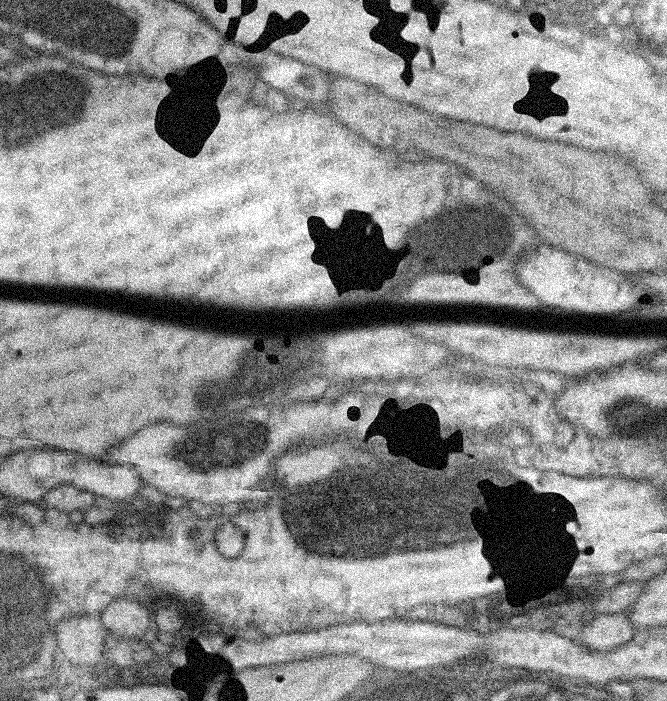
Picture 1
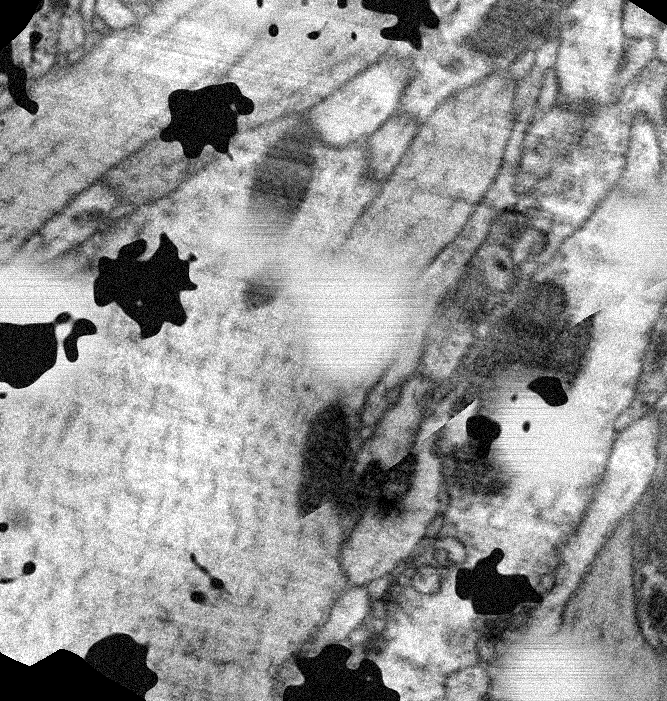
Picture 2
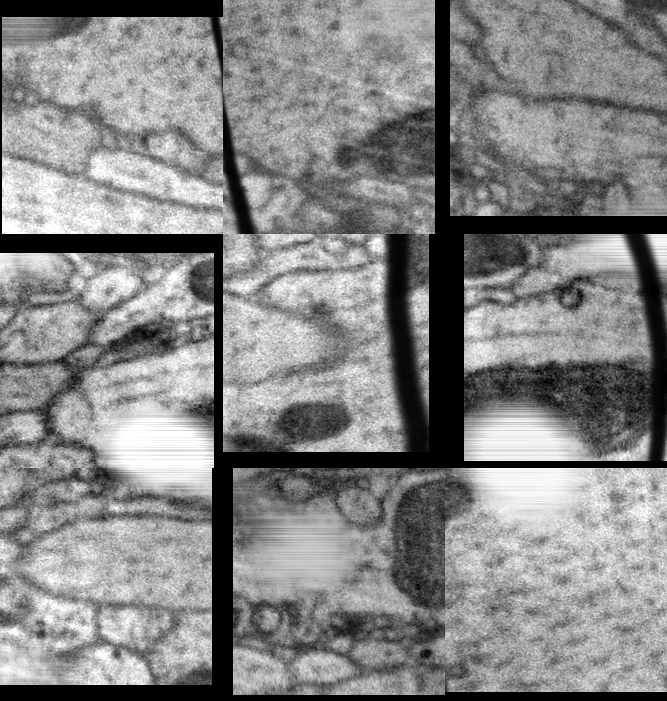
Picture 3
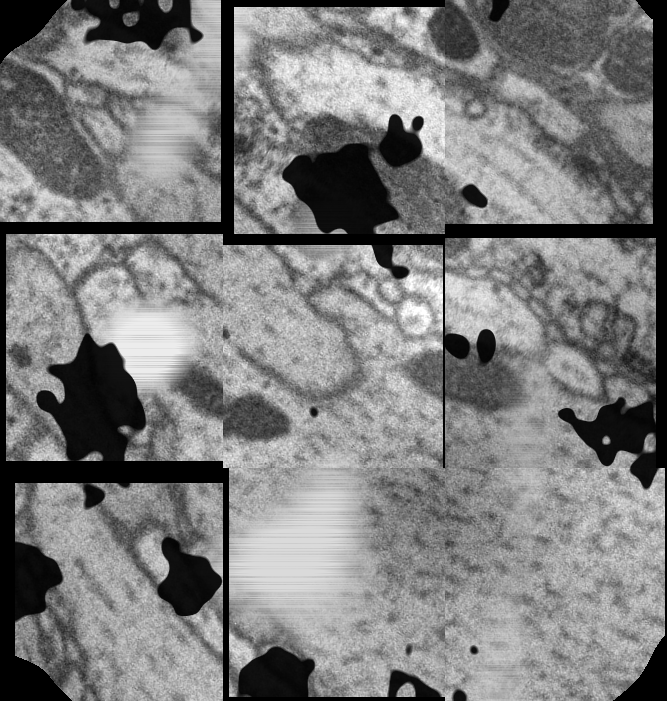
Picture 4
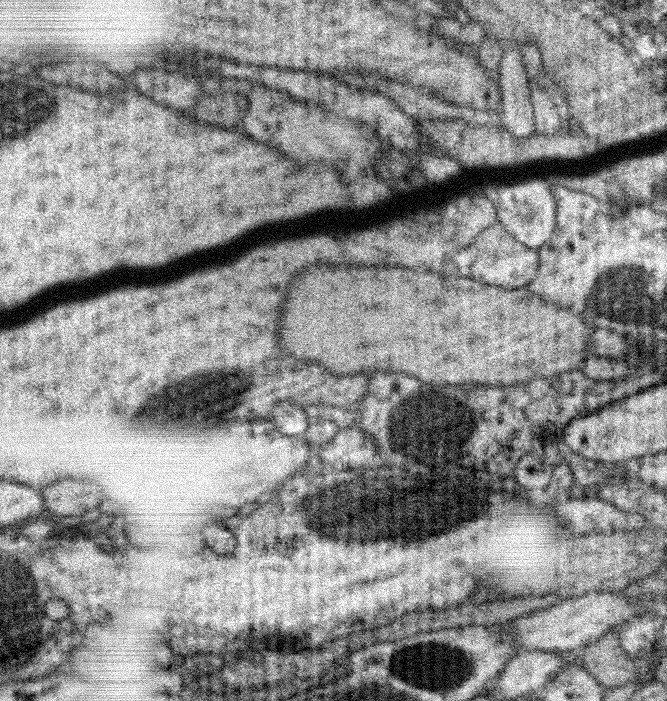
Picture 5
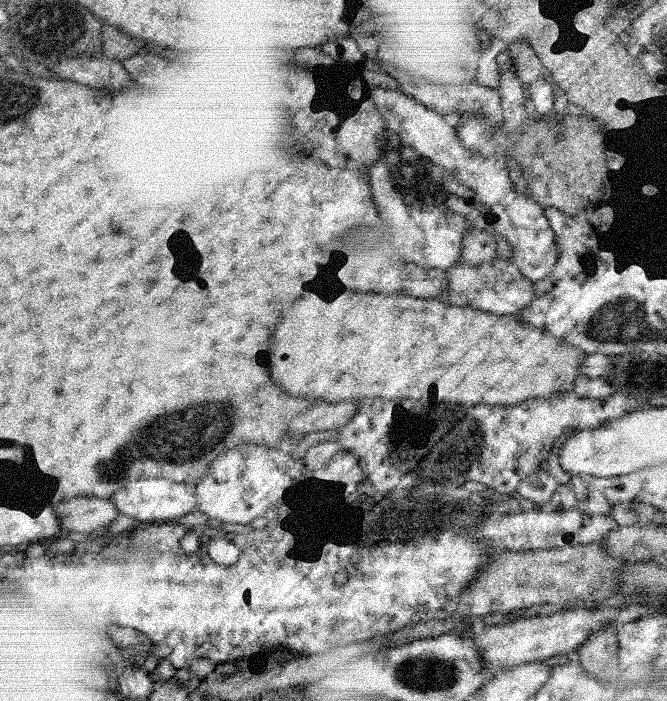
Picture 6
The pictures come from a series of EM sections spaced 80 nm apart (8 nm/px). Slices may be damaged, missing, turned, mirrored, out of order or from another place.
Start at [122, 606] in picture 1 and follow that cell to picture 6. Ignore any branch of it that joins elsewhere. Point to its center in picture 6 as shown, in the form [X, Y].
[135, 684]

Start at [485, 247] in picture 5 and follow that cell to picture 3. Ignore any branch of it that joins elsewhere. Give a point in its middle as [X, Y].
[137, 627]

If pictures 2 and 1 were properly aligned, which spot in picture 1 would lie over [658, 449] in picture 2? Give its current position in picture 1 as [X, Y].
[428, 661]

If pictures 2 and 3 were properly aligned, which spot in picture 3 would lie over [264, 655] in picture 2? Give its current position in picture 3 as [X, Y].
[633, 477]

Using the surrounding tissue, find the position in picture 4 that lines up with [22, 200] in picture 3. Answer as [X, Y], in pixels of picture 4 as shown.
[78, 535]

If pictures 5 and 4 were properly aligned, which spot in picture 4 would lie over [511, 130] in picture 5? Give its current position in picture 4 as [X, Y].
[51, 426]

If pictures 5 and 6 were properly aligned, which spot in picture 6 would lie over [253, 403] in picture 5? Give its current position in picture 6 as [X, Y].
[259, 425]

